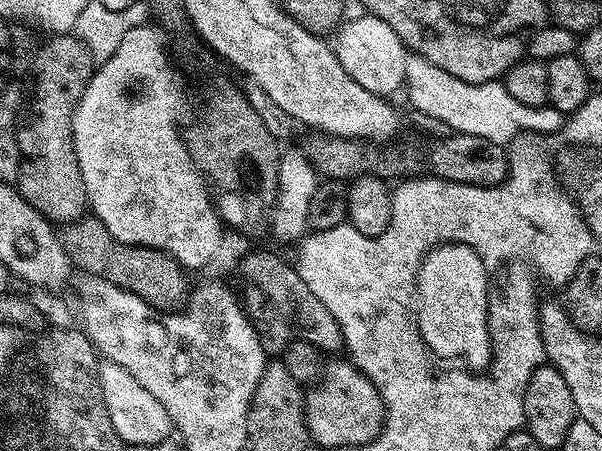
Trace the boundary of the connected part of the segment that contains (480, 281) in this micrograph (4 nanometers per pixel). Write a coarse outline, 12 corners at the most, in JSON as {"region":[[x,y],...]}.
{"region":[[463,243],[419,266],[420,302],[459,326],[462,362],[490,367],[489,280]]}

